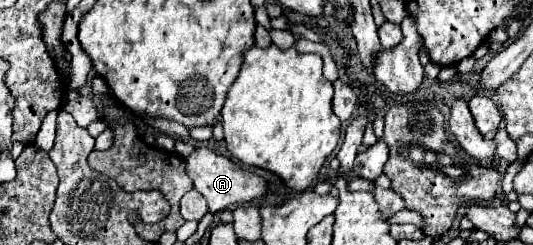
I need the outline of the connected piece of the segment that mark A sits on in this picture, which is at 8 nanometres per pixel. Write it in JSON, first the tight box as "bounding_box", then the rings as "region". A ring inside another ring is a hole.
{"bounding_box":[185,147,267,213],"region":[[[199,147],[195,149],[191,155],[185,157],[185,167],[187,167],[187,175],[193,181],[193,189],[197,189],[209,203],[207,213],[217,213],[223,211],[231,205],[239,205],[239,203],[247,203],[255,197],[265,195],[267,191],[267,181],[261,179],[259,175],[241,169],[237,163],[233,163],[231,159],[217,155],[215,151],[207,149],[207,147]]]}

